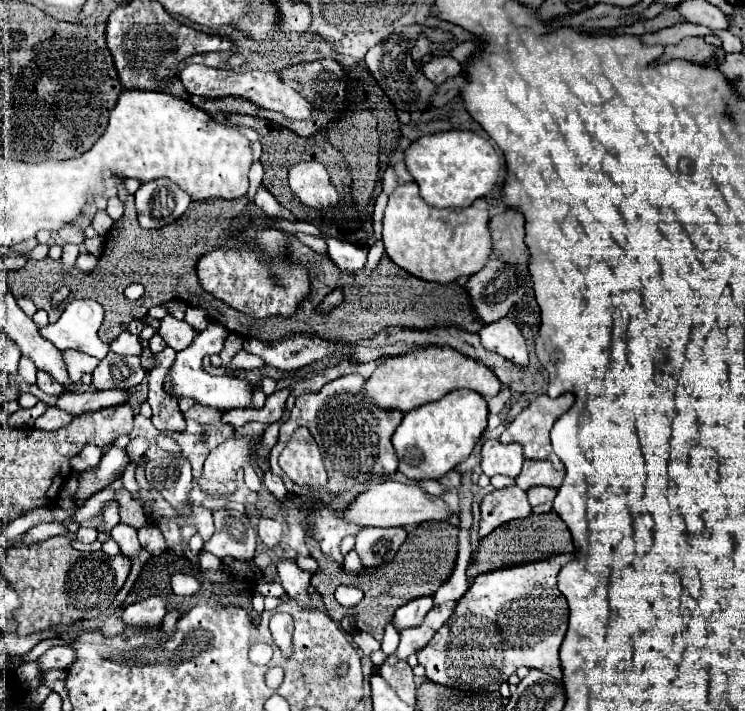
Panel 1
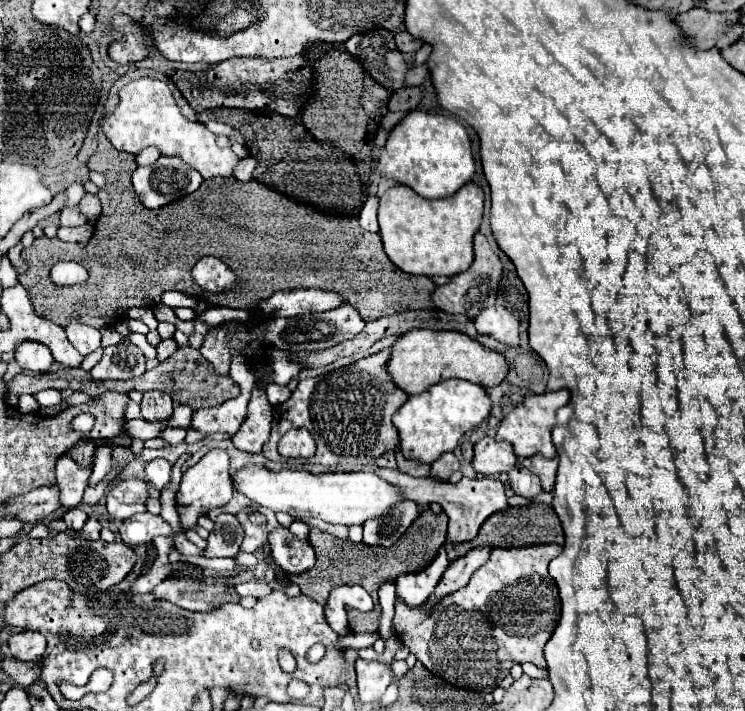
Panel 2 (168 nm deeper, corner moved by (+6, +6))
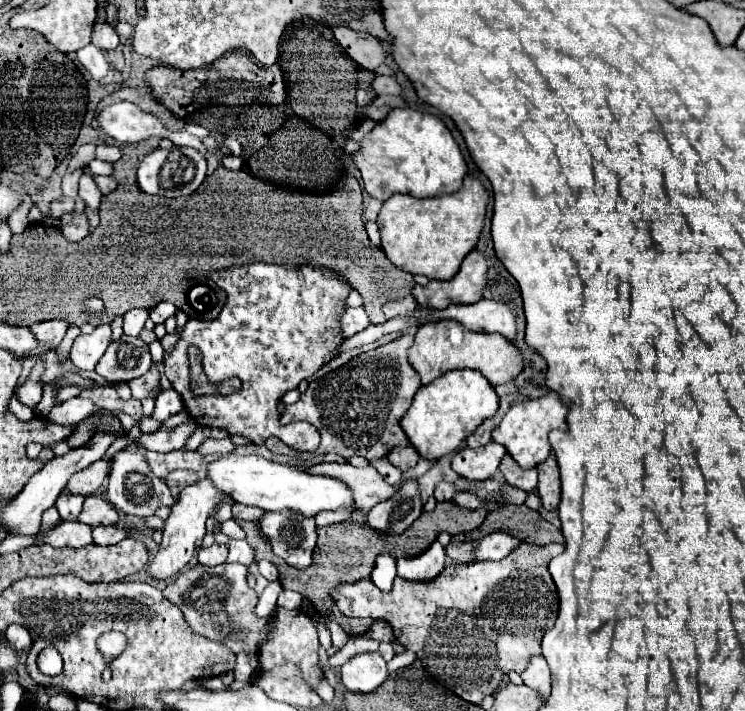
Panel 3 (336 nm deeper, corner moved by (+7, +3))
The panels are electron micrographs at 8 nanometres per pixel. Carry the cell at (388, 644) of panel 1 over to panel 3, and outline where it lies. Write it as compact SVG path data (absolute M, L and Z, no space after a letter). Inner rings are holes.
M391 555L377 557L375 569L371 573L371 581L377 587L381 587L381 591L391 591L395 577L397 577L397 573L395 573L395 559Z

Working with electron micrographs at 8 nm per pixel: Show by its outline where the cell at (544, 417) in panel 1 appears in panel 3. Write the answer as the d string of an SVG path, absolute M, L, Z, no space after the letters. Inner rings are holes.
M549 391L547 395L543 395L539 399L523 399L519 403L511 405L511 409L505 413L503 421L493 429L493 441L505 445L509 455L523 469L531 469L549 457L551 445L549 445L547 435L553 429L561 429L561 427L567 429L567 423L565 423L567 413L569 413L569 407L565 407L561 397L555 395L553 391Z

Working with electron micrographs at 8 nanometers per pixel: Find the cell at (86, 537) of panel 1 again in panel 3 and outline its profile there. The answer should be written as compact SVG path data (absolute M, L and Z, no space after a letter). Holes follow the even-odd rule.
M59 495L55 507L59 509L59 515L63 521L77 521L79 513L81 513L81 505L83 505L81 495Z

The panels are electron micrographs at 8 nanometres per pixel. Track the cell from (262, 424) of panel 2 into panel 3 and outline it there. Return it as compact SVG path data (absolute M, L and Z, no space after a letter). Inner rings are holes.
M251 263L243 267L231 267L221 273L211 273L213 281L223 281L223 289L227 291L227 303L217 319L189 319L177 347L165 353L165 375L171 381L173 389L183 397L187 413L201 427L219 427L229 435L247 437L253 445L263 445L267 437L279 437L277 427L279 411L277 403L289 389L295 389L303 379L309 379L321 365L325 365L335 347L341 343L337 317L343 311L343 299L349 295L351 287L329 269L317 269L313 265L301 267L285 267L275 263ZM197 345L203 353L203 369L205 375L213 381L221 381L219 377L239 377L241 391L221 397L221 395L203 395L193 397L189 391L189 361L187 347Z

